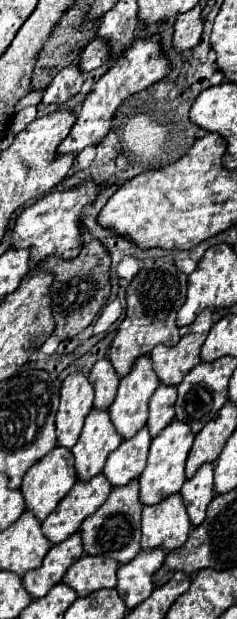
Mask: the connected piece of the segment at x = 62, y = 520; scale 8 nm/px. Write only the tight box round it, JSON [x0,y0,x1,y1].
[43,474,111,544]

